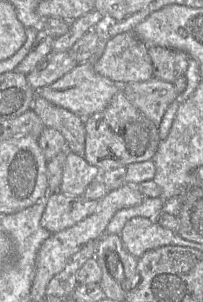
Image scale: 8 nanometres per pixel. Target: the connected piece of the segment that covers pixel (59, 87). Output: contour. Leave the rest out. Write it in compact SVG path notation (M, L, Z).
M106 23L97 24L94 28L98 34L98 44L90 60L78 64L55 82L36 91L38 96L43 97L51 104L65 108L83 119L104 110L112 97L121 90L121 85L98 74L93 68L94 61L103 54L106 43L110 38L106 33Z

